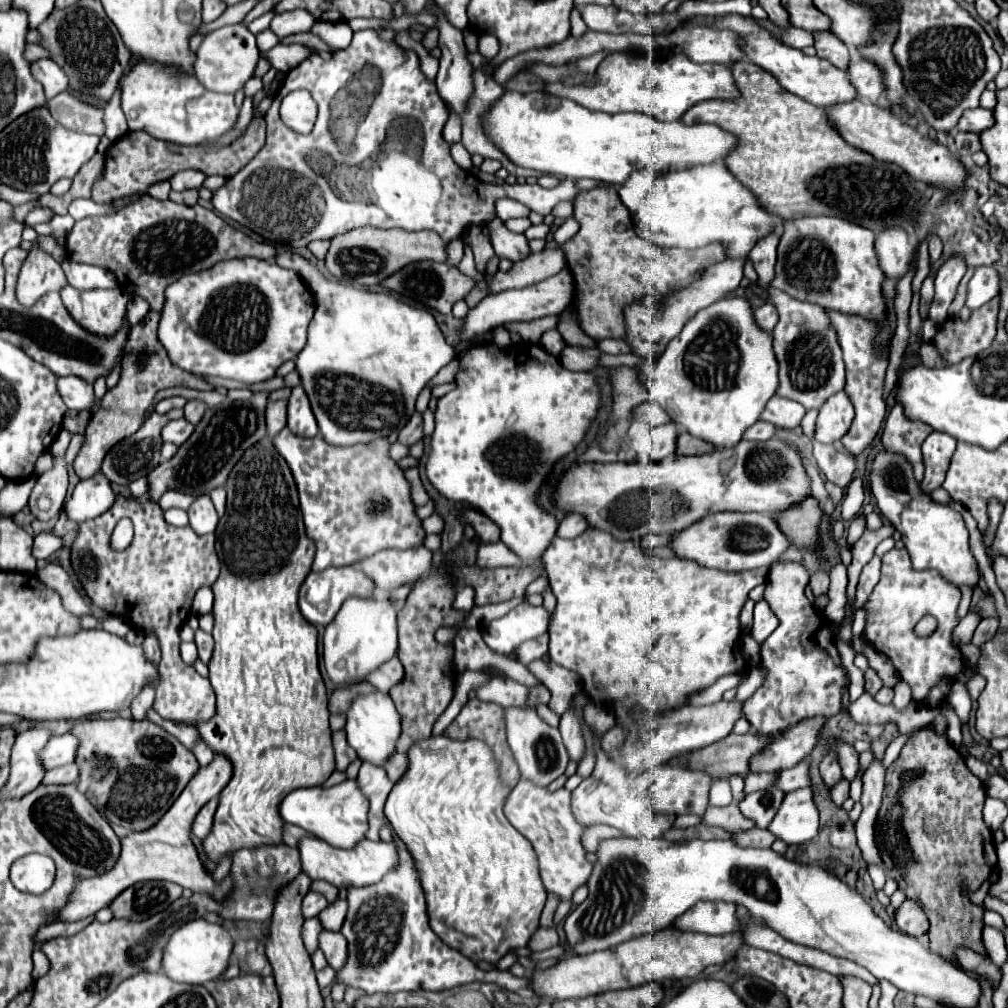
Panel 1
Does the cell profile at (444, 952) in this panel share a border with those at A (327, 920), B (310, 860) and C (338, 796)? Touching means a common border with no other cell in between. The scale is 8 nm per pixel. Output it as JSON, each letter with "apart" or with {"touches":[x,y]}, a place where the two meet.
{"A":{"touches":[345,915]},"B":{"touches":[379,879]},"C":"apart"}

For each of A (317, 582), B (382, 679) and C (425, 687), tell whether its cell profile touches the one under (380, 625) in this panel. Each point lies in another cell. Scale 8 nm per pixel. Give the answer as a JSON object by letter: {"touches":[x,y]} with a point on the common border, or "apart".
{"A":{"touches":[349,597]},"B":{"touches":[378,667]},"C":{"touches":[397,629]}}

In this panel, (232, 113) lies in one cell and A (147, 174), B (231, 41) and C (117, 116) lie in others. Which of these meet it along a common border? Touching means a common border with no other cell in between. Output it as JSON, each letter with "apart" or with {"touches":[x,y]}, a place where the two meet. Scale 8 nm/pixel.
{"A":{"touches":[165,140]},"B":{"touches":[209,89]},"C":{"touches":[122,108]}}

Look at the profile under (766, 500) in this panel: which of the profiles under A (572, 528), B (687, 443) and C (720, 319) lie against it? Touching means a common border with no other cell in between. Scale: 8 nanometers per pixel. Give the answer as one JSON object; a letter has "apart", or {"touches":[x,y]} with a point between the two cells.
{"A":{"touches":[582,515]},"B":{"touches":[692,455]},"C":{"touches":[727,447]}}

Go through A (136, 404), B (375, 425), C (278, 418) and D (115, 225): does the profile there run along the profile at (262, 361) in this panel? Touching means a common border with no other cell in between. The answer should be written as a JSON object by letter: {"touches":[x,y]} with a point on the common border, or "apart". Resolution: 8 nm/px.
{"A":{"touches":[167,353]},"B":{"touches":[313,298]},"C":"apart","D":{"touches":[211,267]}}

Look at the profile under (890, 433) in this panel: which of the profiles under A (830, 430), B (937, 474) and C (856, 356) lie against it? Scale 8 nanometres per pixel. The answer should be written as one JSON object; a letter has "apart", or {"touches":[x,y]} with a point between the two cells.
{"A":"apart","B":{"touches":[921,454]},"C":{"touches":[883,422]}}

